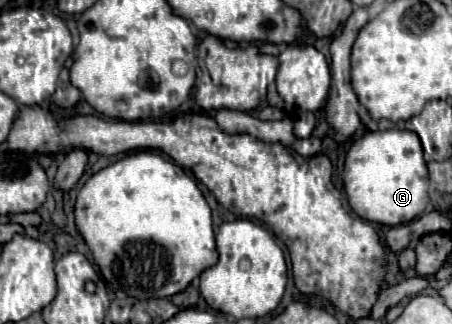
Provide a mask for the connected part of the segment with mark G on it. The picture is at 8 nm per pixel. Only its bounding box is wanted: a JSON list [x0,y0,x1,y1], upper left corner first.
[342,131,428,225]

